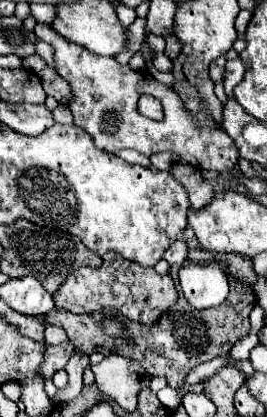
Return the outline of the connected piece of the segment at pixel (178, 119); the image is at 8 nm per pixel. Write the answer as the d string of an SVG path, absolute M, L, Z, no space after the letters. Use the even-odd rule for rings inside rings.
M38 23L34 33L54 47L56 57L56 71L64 77L72 87L72 103L70 109L74 113L74 125L84 129L92 135L98 149L114 153L118 149L136 149L142 155L150 157L154 153L170 151L182 157L186 163L198 169L212 169L212 171L232 171L238 163L238 149L232 137L224 129L216 127L200 127L196 117L184 107L184 101L178 97L176 91L168 89L166 85L158 83L152 75L132 71L128 65L120 65L114 57L102 57L88 51L82 45L76 45L50 25ZM142 93L158 97L164 107L162 123L150 121L142 117L136 109L136 101Z

